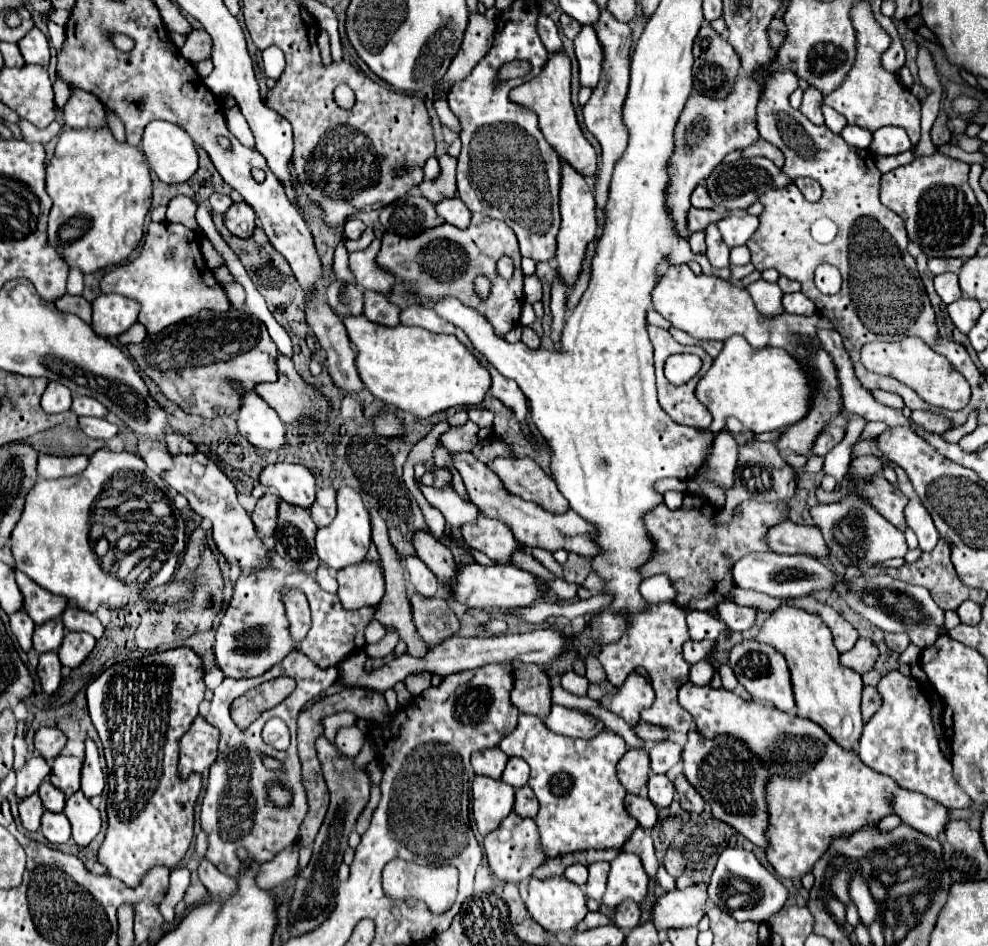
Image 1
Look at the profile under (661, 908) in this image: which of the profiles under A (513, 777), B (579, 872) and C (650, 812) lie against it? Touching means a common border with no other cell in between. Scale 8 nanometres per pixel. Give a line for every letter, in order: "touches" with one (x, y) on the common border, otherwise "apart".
A: apart
B: apart
C: apart

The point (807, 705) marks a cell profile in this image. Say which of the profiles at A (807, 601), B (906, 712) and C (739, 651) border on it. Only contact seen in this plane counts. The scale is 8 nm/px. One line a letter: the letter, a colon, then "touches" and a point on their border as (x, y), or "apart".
A: touches (825, 624)
B: touches (860, 736)
C: touches (787, 666)

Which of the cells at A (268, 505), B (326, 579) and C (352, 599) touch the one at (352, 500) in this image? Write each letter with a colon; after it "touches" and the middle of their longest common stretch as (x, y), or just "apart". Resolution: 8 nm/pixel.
A: apart
B: touches (328, 567)
C: touches (351, 565)

